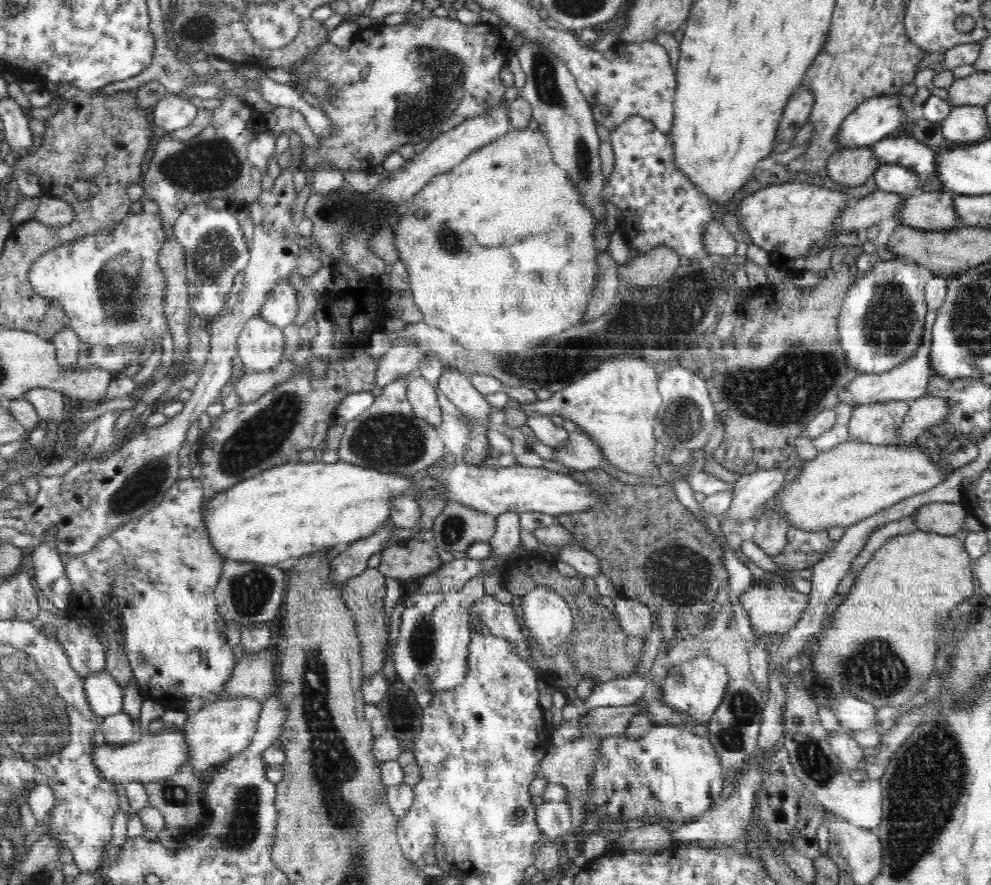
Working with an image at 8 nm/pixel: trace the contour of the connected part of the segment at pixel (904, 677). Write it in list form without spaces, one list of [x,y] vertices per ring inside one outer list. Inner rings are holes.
[[[914,531],[909,535],[902,534],[889,538],[879,550],[874,552],[870,561],[865,565],[865,568],[855,578],[852,590],[836,610],[830,628],[817,636],[818,641],[816,642],[816,646],[818,648],[815,649],[816,653],[812,656],[812,664],[814,664],[814,672],[820,676],[820,680],[824,680],[826,684],[832,684],[832,682],[834,684],[840,684],[840,688],[844,686],[850,692],[850,695],[864,703],[872,704],[876,708],[906,705],[915,695],[925,689],[929,680],[929,674],[935,668],[937,636],[940,636],[942,633],[942,624],[946,624],[950,620],[950,616],[956,615],[958,604],[962,604],[964,600],[970,601],[971,597],[974,596],[975,575],[974,570],[972,571],[970,569],[970,560],[972,558],[965,550],[965,543],[955,535],[942,536],[938,533]]]

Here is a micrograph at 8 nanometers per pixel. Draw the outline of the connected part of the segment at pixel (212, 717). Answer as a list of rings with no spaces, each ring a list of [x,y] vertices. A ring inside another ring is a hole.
[[[238,697],[226,698],[206,703],[189,716],[184,723],[183,733],[188,751],[186,765],[190,766],[196,776],[207,778],[210,770],[218,764],[224,764],[238,752],[248,748],[257,731],[257,724],[261,713],[261,704],[254,698]]]

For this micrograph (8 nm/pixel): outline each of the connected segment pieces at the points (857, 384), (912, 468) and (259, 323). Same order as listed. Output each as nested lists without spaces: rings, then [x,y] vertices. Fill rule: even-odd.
[[[929,335],[925,336],[921,344],[921,350],[901,365],[894,367],[890,372],[876,373],[858,373],[855,378],[846,384],[844,388],[838,390],[838,400],[840,403],[848,403],[848,406],[854,406],[862,403],[873,403],[889,400],[909,401],[920,398],[926,394],[929,378],[932,375],[930,368],[931,339]]]
[[[846,441],[832,450],[819,451],[817,457],[804,462],[798,480],[782,488],[778,500],[788,516],[789,528],[816,532],[840,526],[844,530],[908,496],[922,494],[942,484],[947,475],[922,447],[906,449]]]
[[[260,313],[251,316],[237,340],[237,357],[245,372],[268,371],[280,364],[285,358],[284,339],[282,329],[270,324]]]

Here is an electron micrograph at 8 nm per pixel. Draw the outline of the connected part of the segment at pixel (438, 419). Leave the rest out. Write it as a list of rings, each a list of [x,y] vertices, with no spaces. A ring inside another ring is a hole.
[[[420,376],[408,383],[406,392],[408,402],[412,405],[414,414],[436,428],[440,426],[442,422],[442,410],[440,405],[438,405],[436,387]]]

